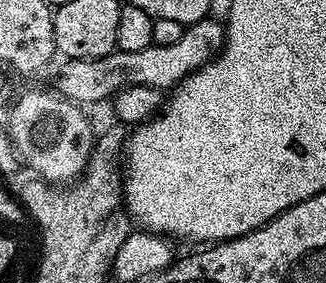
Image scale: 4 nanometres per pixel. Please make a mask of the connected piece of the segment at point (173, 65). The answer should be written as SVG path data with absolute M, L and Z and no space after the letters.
M206 18L188 25L183 34L183 38L179 38L179 42L174 42L171 46L155 46L151 45L147 50L127 50L126 52L118 52L116 50L109 52L103 58L91 58L90 60L71 60L66 59L65 65L57 72L56 91L62 96L66 96L68 100L82 106L88 104L97 104L100 100L116 97L117 93L122 92L124 88L131 86L147 86L148 88L160 88L162 90L172 89L181 83L183 78L187 78L195 70L199 70L213 60L217 53L221 51L221 47L225 45L225 26L219 19Z

